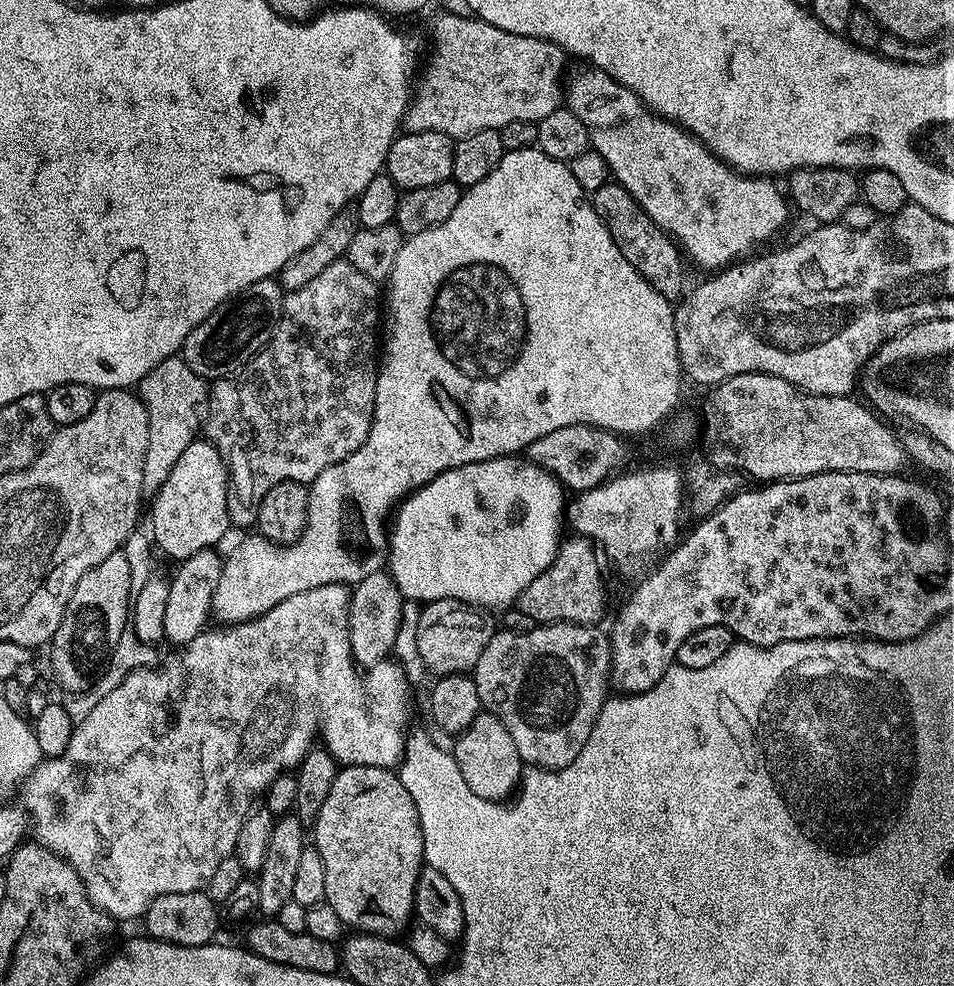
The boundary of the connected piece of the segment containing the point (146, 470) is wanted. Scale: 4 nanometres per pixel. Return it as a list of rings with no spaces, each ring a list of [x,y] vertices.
[[[179,355],[158,362],[158,366],[154,366],[154,370],[150,370],[150,374],[146,374],[146,378],[140,381],[138,395],[146,406],[148,425],[150,426],[146,462],[142,466],[142,486],[145,493],[154,494],[159,490],[162,482],[166,482],[166,477],[169,476],[174,462],[178,462],[178,458],[182,458],[182,450],[186,450],[186,446],[190,446],[193,440],[197,439],[202,428],[202,417],[206,411],[209,387],[209,381],[194,374],[194,370],[190,370],[190,366]]]

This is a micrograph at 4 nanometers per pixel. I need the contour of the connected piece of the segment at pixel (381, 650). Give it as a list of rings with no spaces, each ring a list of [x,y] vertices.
[[[387,571],[372,572],[358,582],[350,592],[348,601],[348,634],[352,659],[365,669],[373,668],[395,649],[400,619],[406,601]]]

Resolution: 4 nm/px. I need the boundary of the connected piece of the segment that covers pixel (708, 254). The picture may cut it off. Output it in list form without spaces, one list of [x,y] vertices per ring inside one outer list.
[[[588,70],[585,76],[580,76],[572,85],[567,85],[566,88],[566,106],[570,109],[575,116],[582,118],[582,126],[586,126],[588,131],[588,142],[591,151],[602,154],[602,158],[608,163],[608,171],[611,179],[617,184],[621,184],[623,188],[632,195],[638,202],[638,206],[642,206],[642,210],[646,210],[646,214],[653,220],[662,231],[668,233],[673,240],[676,241],[681,253],[689,261],[693,260],[700,268],[712,268],[708,270],[723,270],[733,262],[739,261],[741,258],[747,257],[748,252],[755,244],[760,244],[763,240],[768,240],[784,223],[788,220],[788,208],[790,212],[790,204],[786,199],[785,193],[780,192],[775,188],[771,179],[762,176],[746,176],[731,168],[729,164],[725,164],[720,160],[711,150],[707,148],[697,136],[693,136],[684,128],[679,128],[674,121],[666,119],[664,116],[658,115],[653,112],[647,104],[641,100],[638,94],[634,94],[626,86],[622,86],[614,78],[610,78],[605,72],[599,70]]]

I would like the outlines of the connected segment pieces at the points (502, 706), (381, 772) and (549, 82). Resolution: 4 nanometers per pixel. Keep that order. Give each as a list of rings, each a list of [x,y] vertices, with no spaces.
[[[541,624],[529,632],[505,632],[497,630],[486,642],[486,650],[482,650],[482,658],[478,658],[474,669],[474,679],[478,686],[478,698],[481,705],[491,712],[510,730],[510,738],[514,738],[514,746],[518,750],[521,761],[525,765],[541,770],[555,770],[570,766],[574,758],[578,758],[578,750],[586,746],[586,738],[590,738],[590,730],[594,730],[594,722],[604,706],[610,692],[610,673],[612,671],[612,645],[609,637],[599,632],[599,627],[591,624]]]
[[[350,764],[341,767],[326,794],[326,800],[322,802],[322,810],[318,810],[314,827],[316,827],[314,846],[318,850],[318,854],[322,854],[322,866],[326,866],[326,894],[324,900],[330,906],[334,906],[334,914],[338,914],[338,918],[345,926],[360,934],[368,933],[374,936],[392,938],[397,935],[395,932],[402,931],[401,933],[403,933],[409,927],[408,919],[411,921],[414,916],[414,890],[418,882],[418,874],[420,869],[425,867],[425,862],[422,826],[418,818],[418,810],[414,806],[414,800],[410,798],[410,794],[406,794],[406,786],[402,786],[399,775],[393,769],[379,768],[378,766]]]
[[[448,12],[433,22],[436,53],[433,54],[424,77],[421,80],[419,77],[414,99],[409,103],[408,112],[402,121],[403,127],[409,132],[437,132],[459,138],[487,128],[499,130],[510,122],[536,124],[546,118],[546,114],[554,114],[554,110],[562,104],[560,75],[564,72],[564,49],[549,40],[510,34],[471,14],[463,15],[455,16]]]

